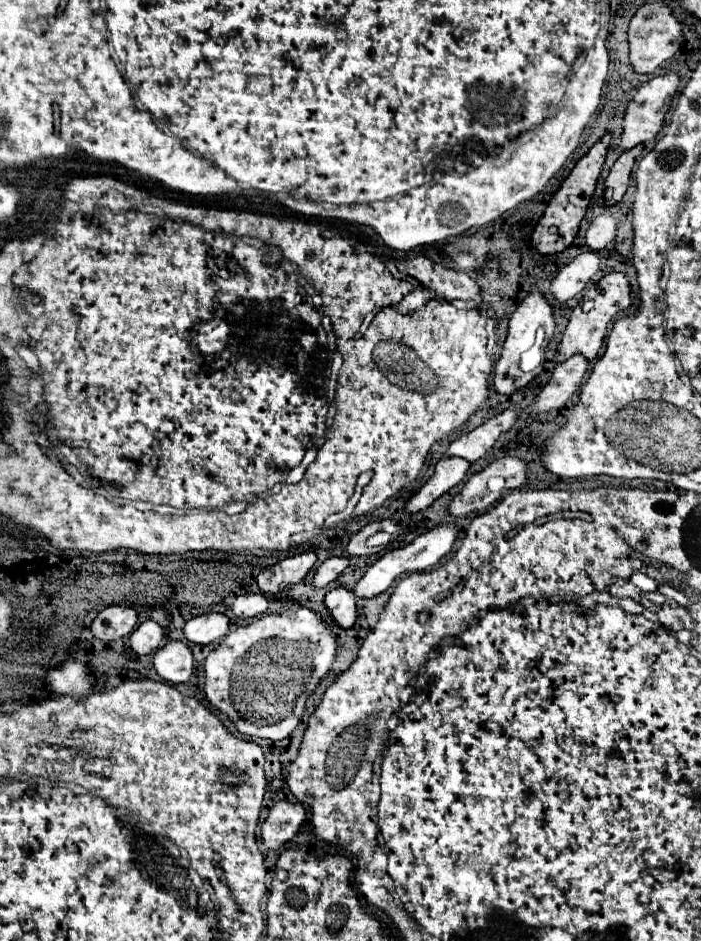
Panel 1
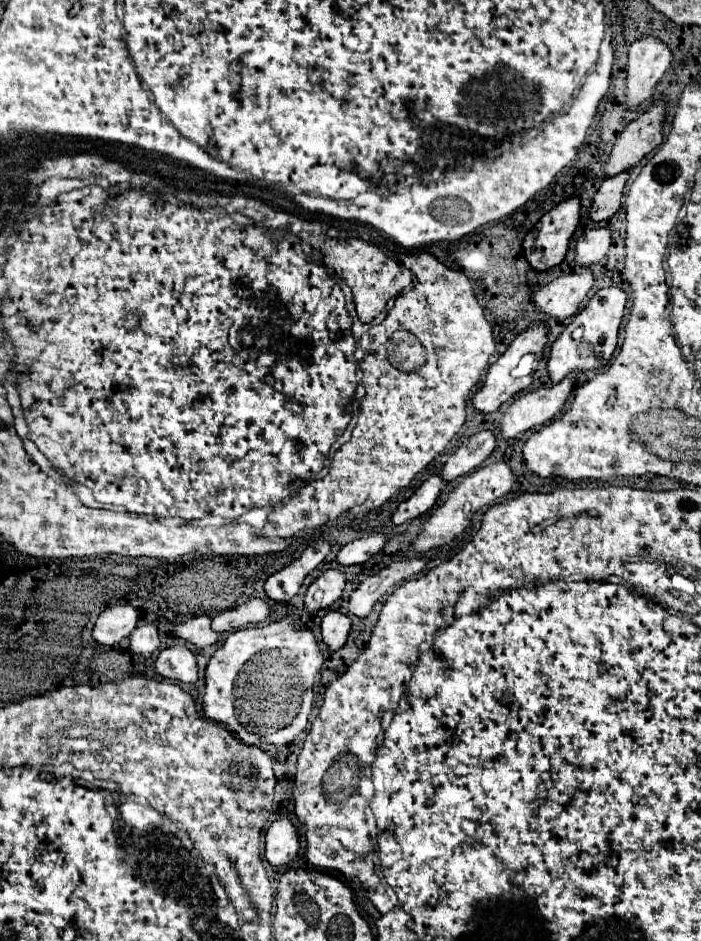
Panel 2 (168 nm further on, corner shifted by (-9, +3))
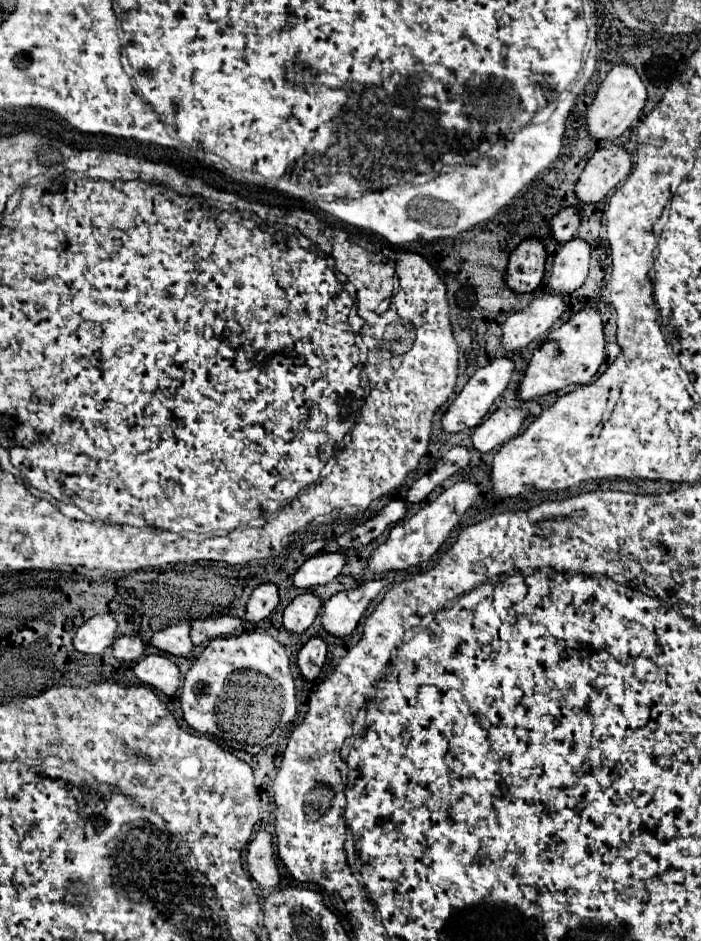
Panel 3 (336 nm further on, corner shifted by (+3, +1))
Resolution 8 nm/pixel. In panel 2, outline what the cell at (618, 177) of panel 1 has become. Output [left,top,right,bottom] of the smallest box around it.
[590,170,630,222]

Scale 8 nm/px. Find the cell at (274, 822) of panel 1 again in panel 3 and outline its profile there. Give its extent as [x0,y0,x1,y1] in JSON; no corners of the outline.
[248,832,280,890]

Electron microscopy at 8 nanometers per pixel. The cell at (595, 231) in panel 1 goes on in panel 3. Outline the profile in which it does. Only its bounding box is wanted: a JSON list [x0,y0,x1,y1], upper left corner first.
[548,238,590,296]

